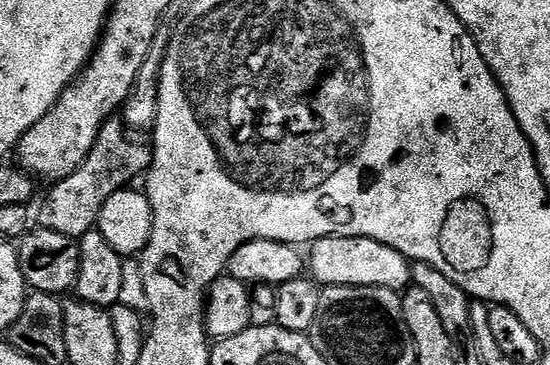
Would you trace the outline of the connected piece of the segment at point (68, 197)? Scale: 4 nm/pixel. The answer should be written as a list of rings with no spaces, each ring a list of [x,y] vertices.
[[[105,121],[83,163],[69,176],[58,179],[43,199],[38,199],[39,207],[33,210],[34,225],[56,230],[76,240],[82,238],[85,232],[96,229],[103,202],[130,183],[127,181],[131,178],[131,170],[143,172],[151,164],[148,147],[134,146],[131,141],[132,135],[122,121]]]

